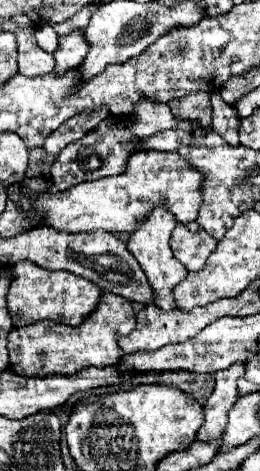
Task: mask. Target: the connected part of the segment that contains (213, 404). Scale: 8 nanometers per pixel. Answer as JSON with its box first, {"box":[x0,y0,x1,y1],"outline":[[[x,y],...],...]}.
{"box":[196,362,244,442],"outline":[[[236,362],[226,370],[216,372],[216,386],[212,396],[206,402],[206,420],[196,434],[196,440],[208,442],[214,438],[220,438],[226,422],[228,422],[228,410],[238,400],[238,378],[244,374],[244,364]]]}

